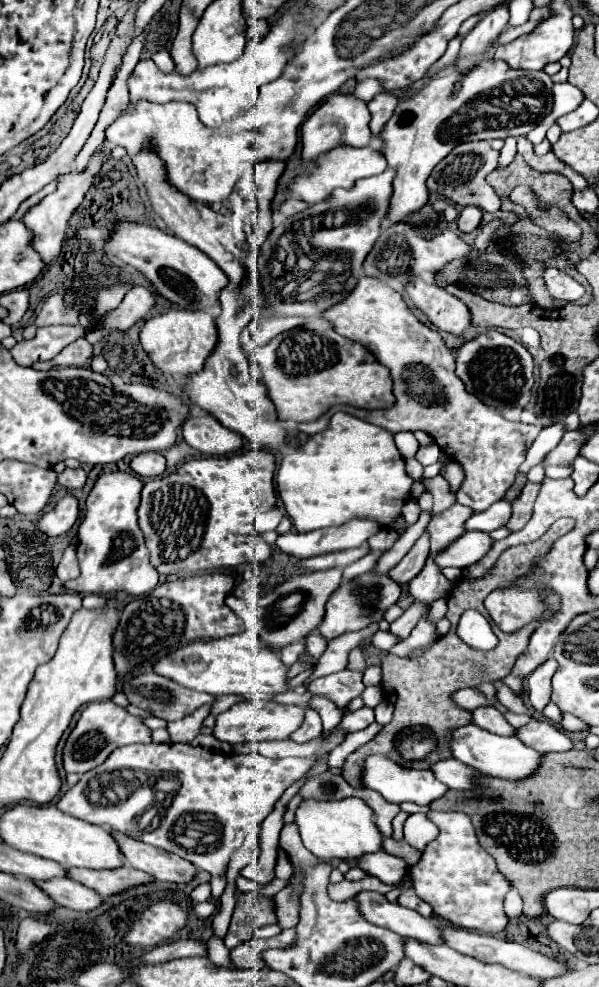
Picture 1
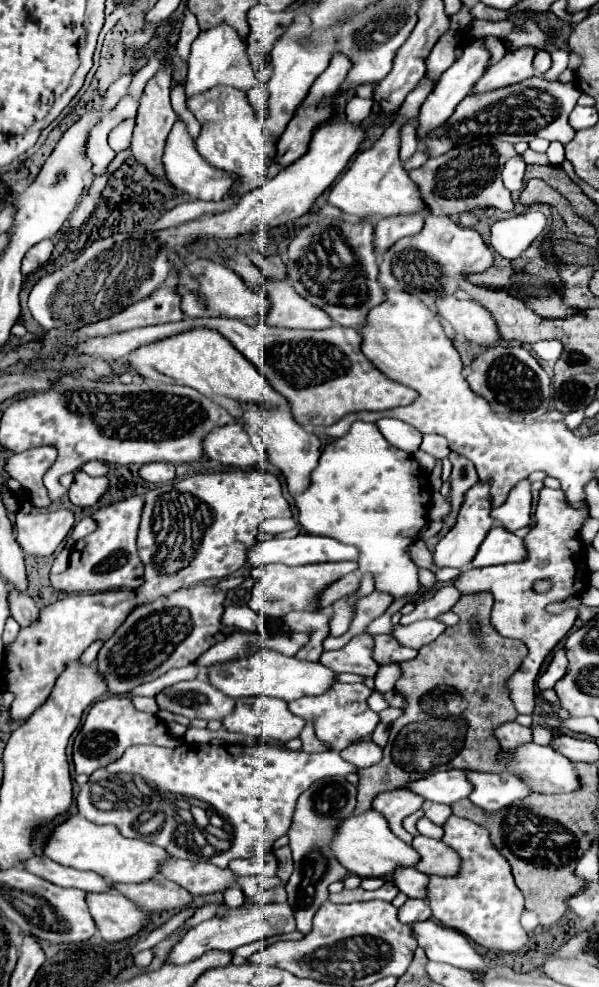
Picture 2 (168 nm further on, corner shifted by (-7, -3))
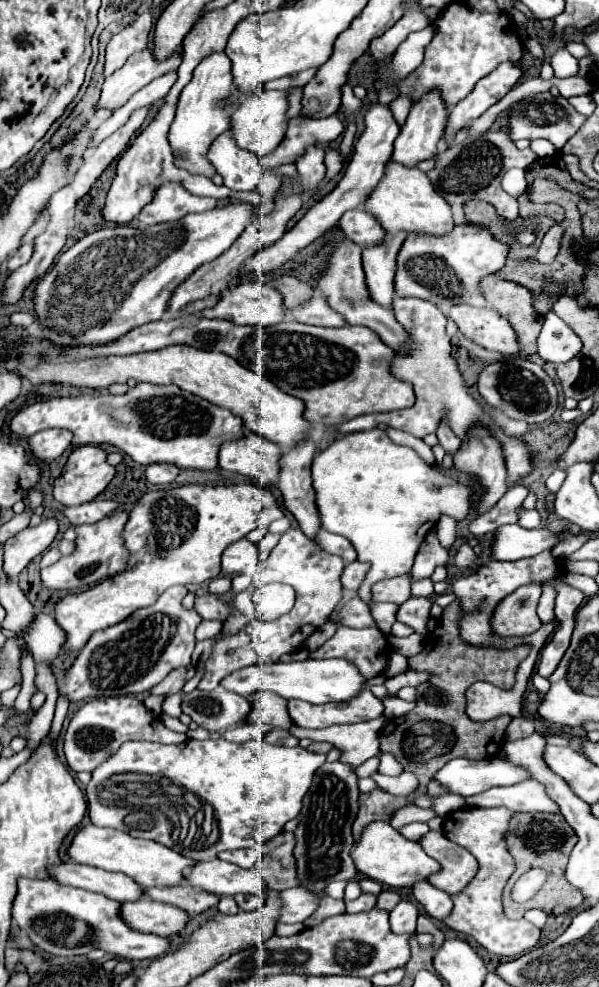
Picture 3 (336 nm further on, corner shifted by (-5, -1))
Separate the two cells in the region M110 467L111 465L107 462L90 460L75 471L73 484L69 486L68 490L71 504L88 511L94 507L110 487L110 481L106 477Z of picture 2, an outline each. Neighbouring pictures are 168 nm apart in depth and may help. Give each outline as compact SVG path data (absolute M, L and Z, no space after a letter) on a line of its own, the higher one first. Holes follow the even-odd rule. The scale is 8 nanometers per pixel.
M101 460L99 461L89 461L86 462L86 464L83 464L82 469L83 472L86 472L86 474L89 474L90 476L94 477L100 477L100 476L106 476L108 472L110 471L111 465L109 465L107 462L103 462Z
M82 469L75 471L74 475L73 484L69 486L68 498L71 504L89 511L108 491L110 481L106 476L90 476Z

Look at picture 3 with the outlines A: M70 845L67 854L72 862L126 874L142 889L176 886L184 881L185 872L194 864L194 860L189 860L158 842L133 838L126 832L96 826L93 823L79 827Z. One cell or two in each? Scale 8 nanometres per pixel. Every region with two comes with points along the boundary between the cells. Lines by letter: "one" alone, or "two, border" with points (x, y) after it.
A: one

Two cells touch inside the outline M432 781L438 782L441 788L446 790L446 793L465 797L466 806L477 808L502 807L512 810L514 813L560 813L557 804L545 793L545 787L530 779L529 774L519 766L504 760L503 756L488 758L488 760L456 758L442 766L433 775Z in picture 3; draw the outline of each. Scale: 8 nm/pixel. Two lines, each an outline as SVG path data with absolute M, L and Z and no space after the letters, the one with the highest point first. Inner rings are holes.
M503 756L488 758L488 760L472 760L469 758L456 758L442 766L435 775L432 781L438 782L441 788L449 794L458 794L465 799L469 796L474 796L480 792L485 792L489 788L495 786L509 786L513 783L521 782L522 780L530 779L528 773L522 770L519 766L515 766L512 762L504 760Z
M533 779L522 780L509 786L495 786L485 792L466 798L466 806L477 808L502 807L514 813L560 813L557 804L545 793L545 787Z

